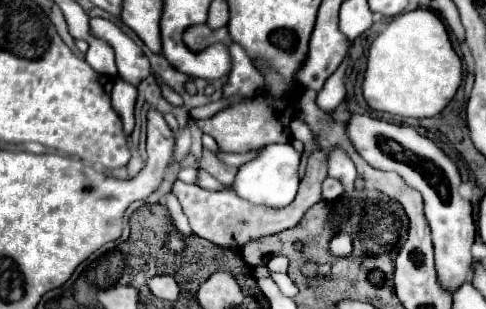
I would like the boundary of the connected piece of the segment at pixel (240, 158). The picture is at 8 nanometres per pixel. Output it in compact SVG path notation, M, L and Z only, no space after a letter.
M260 149L250 151L250 153L244 153L244 155L220 153L220 155L218 155L218 159L220 159L220 161L224 161L226 165L232 165L232 167L242 167L242 165L244 165L244 161L248 161L248 159L256 159L256 155L258 155L258 153L260 153Z

